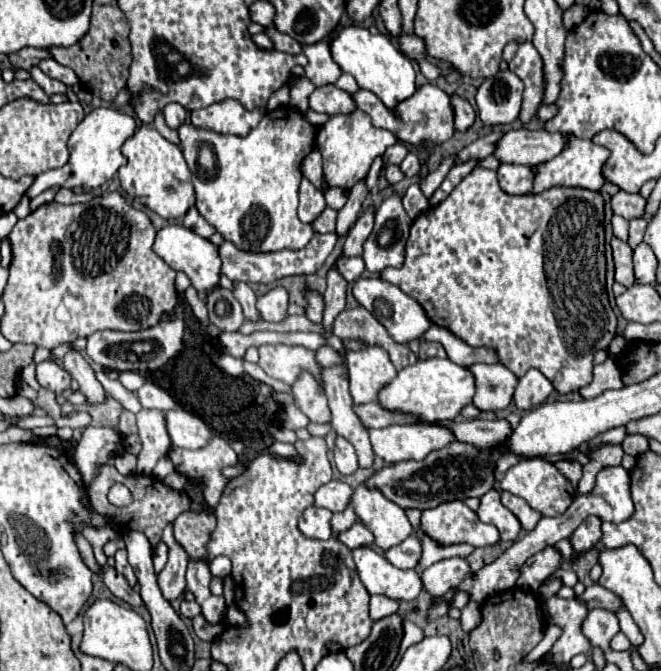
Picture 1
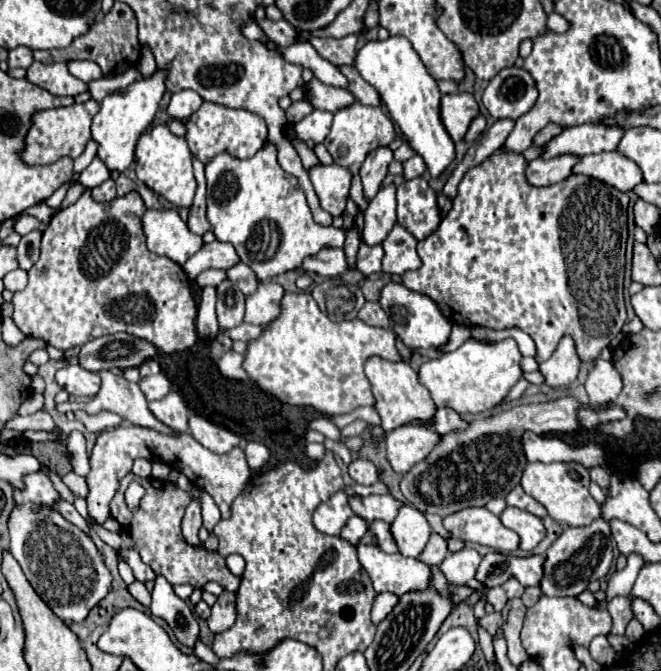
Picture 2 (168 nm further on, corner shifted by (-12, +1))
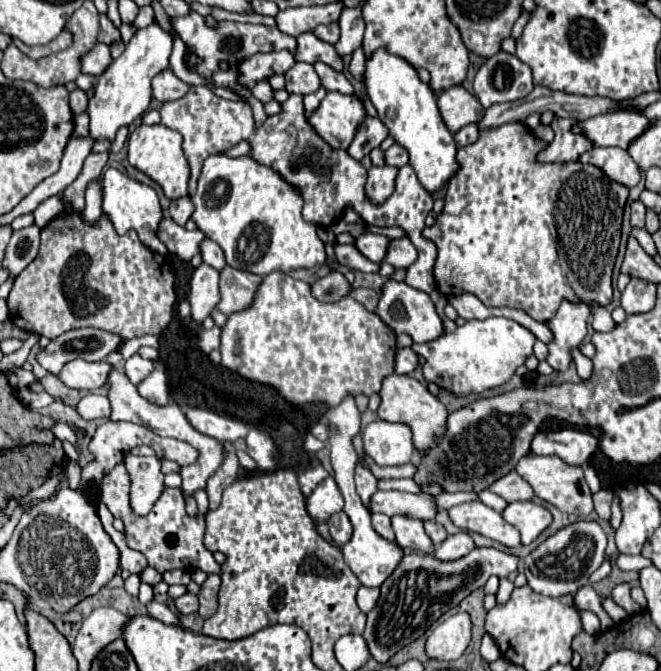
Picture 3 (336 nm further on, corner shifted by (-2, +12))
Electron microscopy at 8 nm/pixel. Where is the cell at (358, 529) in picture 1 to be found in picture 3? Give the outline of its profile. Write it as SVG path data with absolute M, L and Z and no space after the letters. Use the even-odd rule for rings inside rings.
M372 514L372 528L386 540L394 540L394 532L390 526L390 516L386 514Z

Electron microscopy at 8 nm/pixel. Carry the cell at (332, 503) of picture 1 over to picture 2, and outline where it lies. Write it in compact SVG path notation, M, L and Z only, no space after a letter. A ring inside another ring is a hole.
M390 493L386 495L368 495L368 497L350 497L350 505L354 513L362 519L370 521L386 521L392 523L398 515L398 509L404 505L404 501L392 497Z

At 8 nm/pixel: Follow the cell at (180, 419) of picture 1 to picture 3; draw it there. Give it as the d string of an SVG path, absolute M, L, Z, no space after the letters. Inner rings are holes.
M188 408L186 410L188 422L202 434L216 438L216 440L228 440L234 442L238 438L244 438L248 434L248 426L242 424L240 420L220 416L212 410L202 410L202 408Z

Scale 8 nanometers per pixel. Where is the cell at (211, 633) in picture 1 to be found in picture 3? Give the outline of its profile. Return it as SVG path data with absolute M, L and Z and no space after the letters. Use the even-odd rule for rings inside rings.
M218 574L208 576L208 580L202 584L202 588L198 592L198 598L200 598L198 614L202 618L214 616L214 612L218 610L218 590L220 590L220 576Z

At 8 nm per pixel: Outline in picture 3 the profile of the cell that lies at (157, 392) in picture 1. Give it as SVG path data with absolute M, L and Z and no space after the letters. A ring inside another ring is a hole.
M134 354L132 358L126 360L126 376L132 384L140 384L152 370L154 370L154 362L140 358L140 354Z

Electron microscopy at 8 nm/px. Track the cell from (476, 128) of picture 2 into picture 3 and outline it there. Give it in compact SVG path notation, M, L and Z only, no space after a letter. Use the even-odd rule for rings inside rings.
M468 124L464 128L460 128L456 134L454 134L454 140L456 140L456 146L462 148L466 144L472 144L474 140L478 138L478 126L476 124Z

